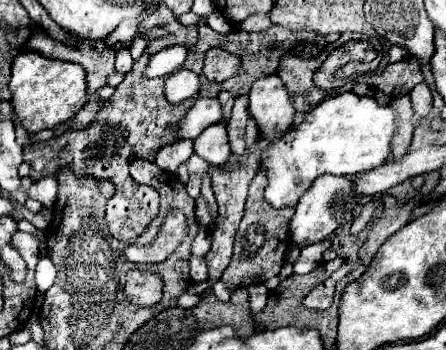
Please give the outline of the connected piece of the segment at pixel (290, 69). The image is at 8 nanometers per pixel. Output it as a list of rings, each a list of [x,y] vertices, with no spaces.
[[[334,45],[324,49],[316,59],[302,59],[298,57],[300,55],[298,51],[296,53],[288,51],[281,58],[278,75],[284,81],[292,97],[292,105],[298,113],[308,113],[312,107],[316,107],[322,99],[330,95],[328,91],[322,91],[320,87],[316,87],[312,77],[314,77],[314,71],[320,67],[320,63],[326,59],[326,55],[332,49]]]

